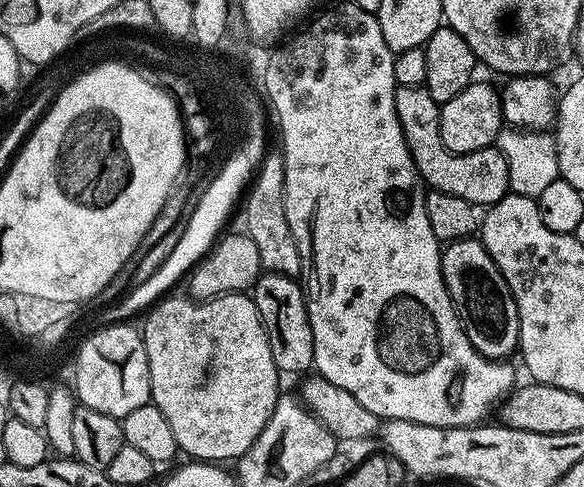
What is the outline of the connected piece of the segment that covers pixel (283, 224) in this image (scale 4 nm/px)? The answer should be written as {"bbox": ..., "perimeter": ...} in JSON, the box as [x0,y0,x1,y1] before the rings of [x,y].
{"bbox":[244,150,302,277],"perimeter":[[[267,150],[266,156],[263,157],[262,163],[254,172],[254,178],[244,195],[244,207],[246,203],[246,227],[244,233],[256,241],[256,249],[260,253],[263,272],[275,271],[281,275],[298,277],[302,274],[302,258],[300,249],[292,237],[292,229],[288,225],[288,217],[284,209],[284,157],[281,150]]]}

